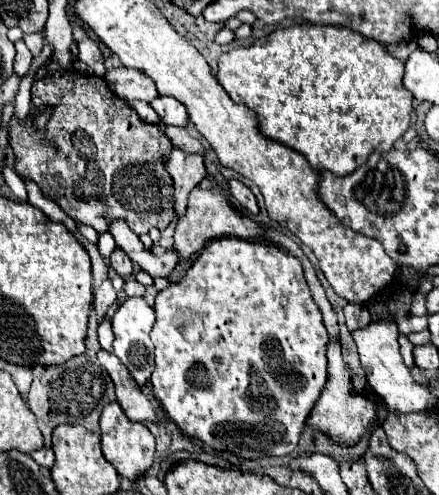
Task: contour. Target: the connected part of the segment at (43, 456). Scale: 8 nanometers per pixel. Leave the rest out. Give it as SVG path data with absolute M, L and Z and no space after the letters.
M38 449L38 451L32 451L30 457L38 463L38 465L44 465L44 467L52 467L54 465L54 453L52 449Z

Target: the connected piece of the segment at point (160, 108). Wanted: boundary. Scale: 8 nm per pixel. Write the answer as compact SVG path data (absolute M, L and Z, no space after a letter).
M158 97L152 101L152 107L162 123L174 125L174 127L186 127L188 125L188 113L180 101L174 97Z

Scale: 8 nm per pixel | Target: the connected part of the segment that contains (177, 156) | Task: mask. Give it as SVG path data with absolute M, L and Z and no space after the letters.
M174 147L172 153L164 159L164 167L174 181L174 201L176 201L174 211L176 211L176 219L180 219L186 213L190 191L198 187L200 181L206 177L204 157L184 153L178 147Z

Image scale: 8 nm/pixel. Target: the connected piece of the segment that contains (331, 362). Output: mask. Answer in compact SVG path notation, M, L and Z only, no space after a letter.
M330 337L328 339L328 383L322 389L322 395L318 397L312 413L308 415L308 425L318 429L320 433L328 435L330 441L342 445L342 447L352 447L356 445L366 431L376 423L378 413L374 403L368 397L362 397L358 393L352 391L352 369L348 367L348 363L344 361L342 353L340 353L340 339L338 337Z

